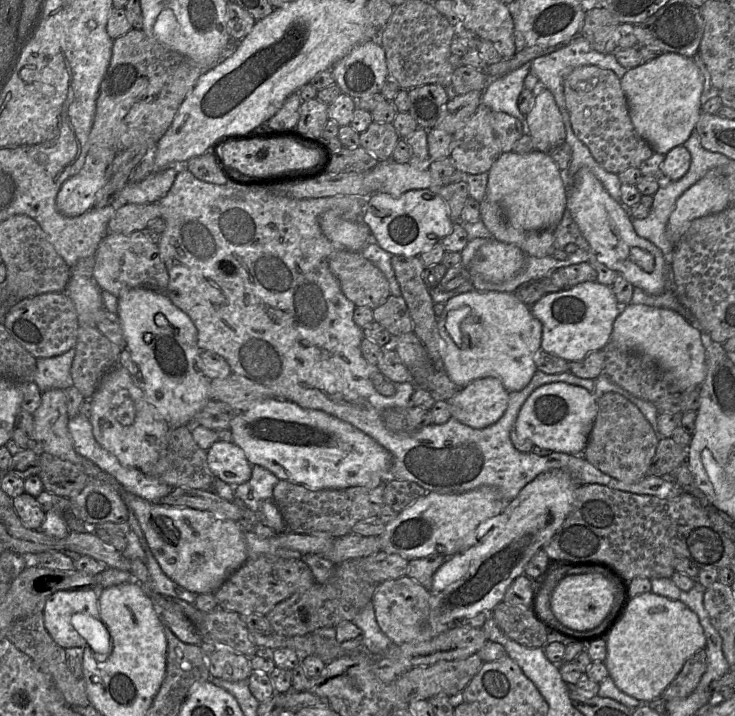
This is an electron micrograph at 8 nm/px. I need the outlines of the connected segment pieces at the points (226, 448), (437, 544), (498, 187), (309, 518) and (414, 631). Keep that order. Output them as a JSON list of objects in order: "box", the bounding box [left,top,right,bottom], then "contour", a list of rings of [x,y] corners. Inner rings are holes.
[{"box":[206,441,252,488],"contour":[[[216,441],[206,452],[208,467],[215,478],[233,488],[251,478],[252,465],[243,450],[233,442]]]},{"box":[380,487,506,561],"contour":[[[480,487],[461,494],[440,494],[427,492],[413,504],[398,513],[398,516],[385,524],[385,530],[380,535],[382,549],[391,554],[398,554],[408,561],[425,558],[432,555],[442,555],[446,558],[466,551],[477,544],[477,528],[485,520],[499,515],[505,508],[506,502],[498,490],[492,487]]]},{"box":[486,153,566,230],"contour":[[[502,153],[488,172],[486,198],[497,203],[511,226],[521,230],[553,230],[566,211],[566,183],[549,154]]]},{"box":[273,480,385,538],"contour":[[[279,480],[273,490],[273,500],[286,523],[287,532],[307,534],[327,532],[334,538],[347,535],[359,521],[377,517],[384,505],[385,483],[368,488],[355,486],[343,489],[309,490],[286,480]]]},{"box":[373,576,453,644],"contour":[[[408,576],[378,584],[373,598],[377,623],[382,632],[396,644],[427,641],[447,631],[453,625],[443,624],[430,607],[431,593]]]}]

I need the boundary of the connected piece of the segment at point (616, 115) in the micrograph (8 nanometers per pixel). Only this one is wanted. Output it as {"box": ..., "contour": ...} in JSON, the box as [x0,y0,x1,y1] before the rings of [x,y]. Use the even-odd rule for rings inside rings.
{"box":[563,65,654,174],"contour":[[[596,65],[579,66],[565,77],[563,92],[575,136],[588,147],[594,159],[606,171],[620,174],[629,168],[640,168],[641,164],[654,154],[650,145],[634,129],[620,79],[612,70]]]}

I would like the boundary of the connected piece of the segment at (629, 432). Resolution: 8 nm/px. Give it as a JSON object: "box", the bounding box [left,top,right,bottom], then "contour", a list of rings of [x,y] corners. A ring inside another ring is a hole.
{"box":[583,392,660,484],"contour":[[[608,392],[598,401],[598,412],[589,434],[583,457],[601,472],[632,484],[647,476],[660,436],[631,401],[615,392]]]}

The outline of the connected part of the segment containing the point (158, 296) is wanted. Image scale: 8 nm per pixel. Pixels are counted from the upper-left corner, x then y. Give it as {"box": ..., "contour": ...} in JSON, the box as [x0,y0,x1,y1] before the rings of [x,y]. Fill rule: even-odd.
{"box":[117,288,211,428],"contour":[[[132,288],[118,297],[117,316],[119,317],[125,347],[137,364],[144,382],[144,394],[150,406],[168,423],[171,428],[190,426],[195,415],[211,400],[210,380],[197,368],[200,348],[197,344],[197,330],[190,317],[175,306],[166,293],[145,288]],[[162,314],[168,324],[157,326],[155,316]]]}

